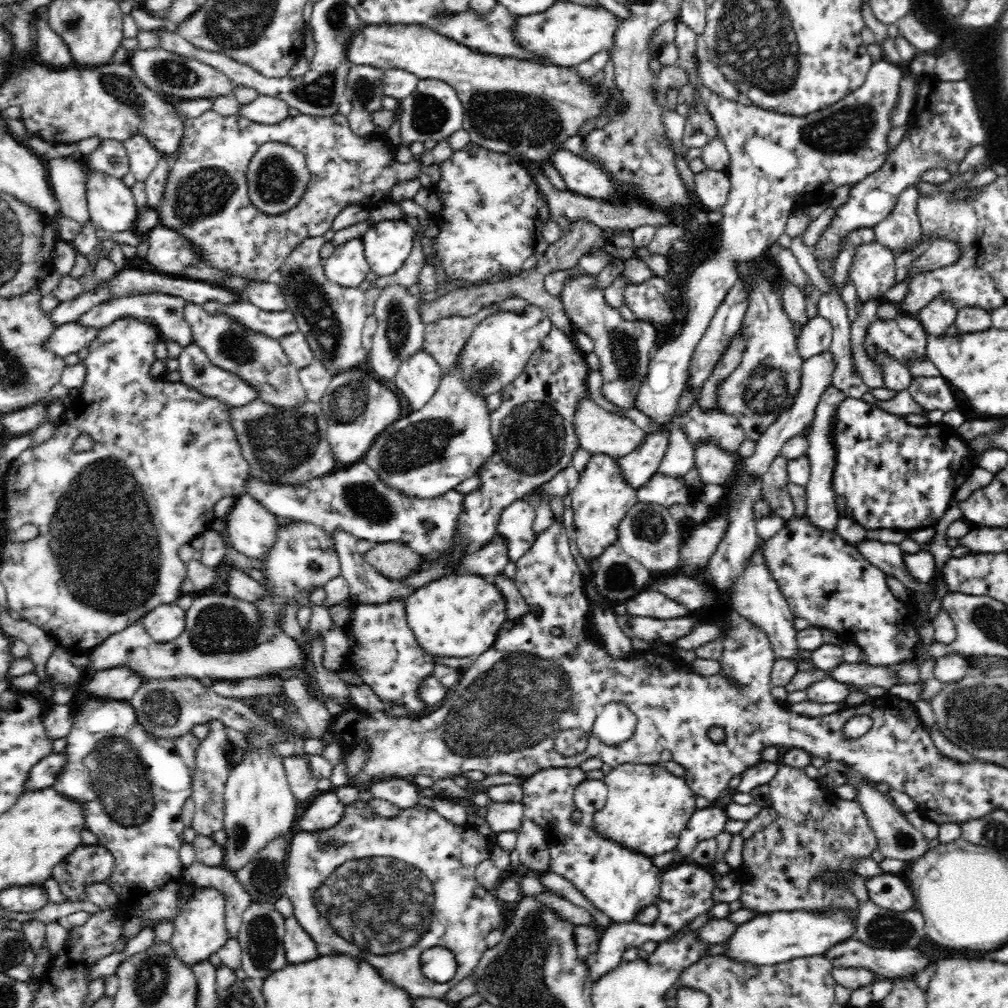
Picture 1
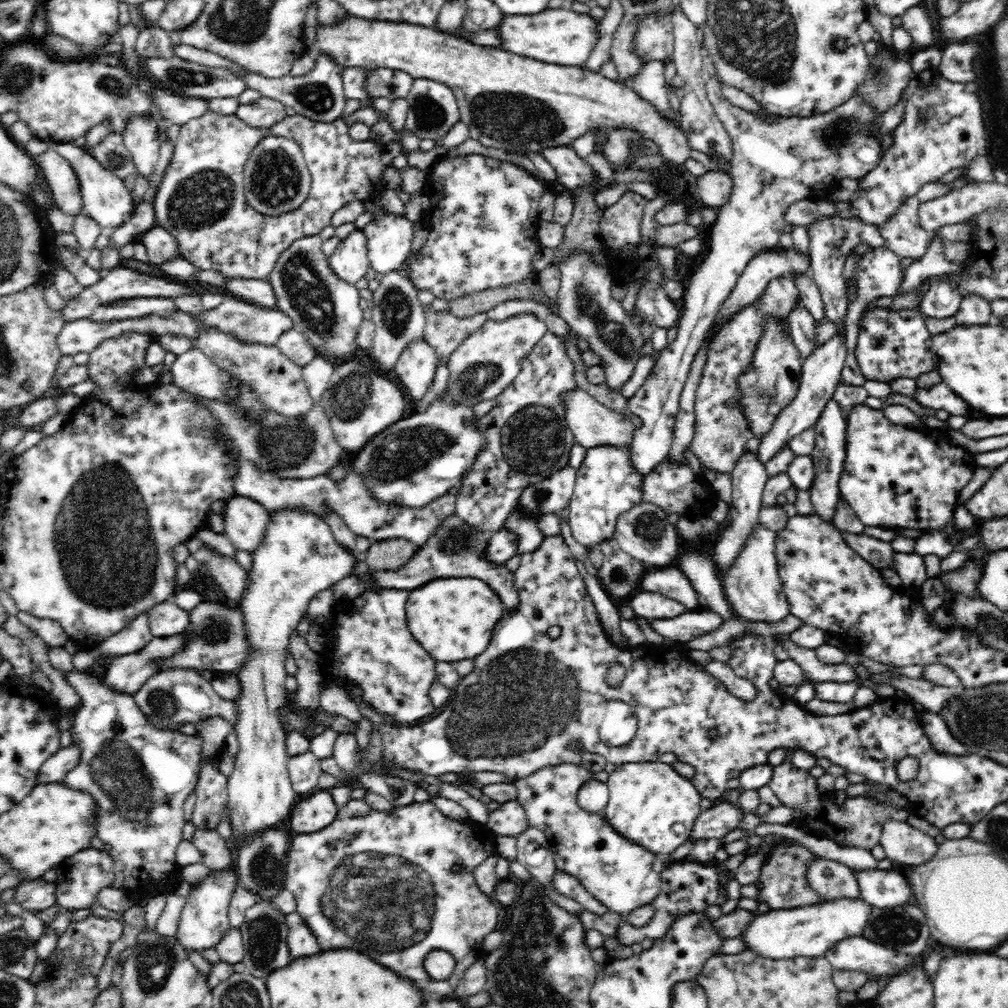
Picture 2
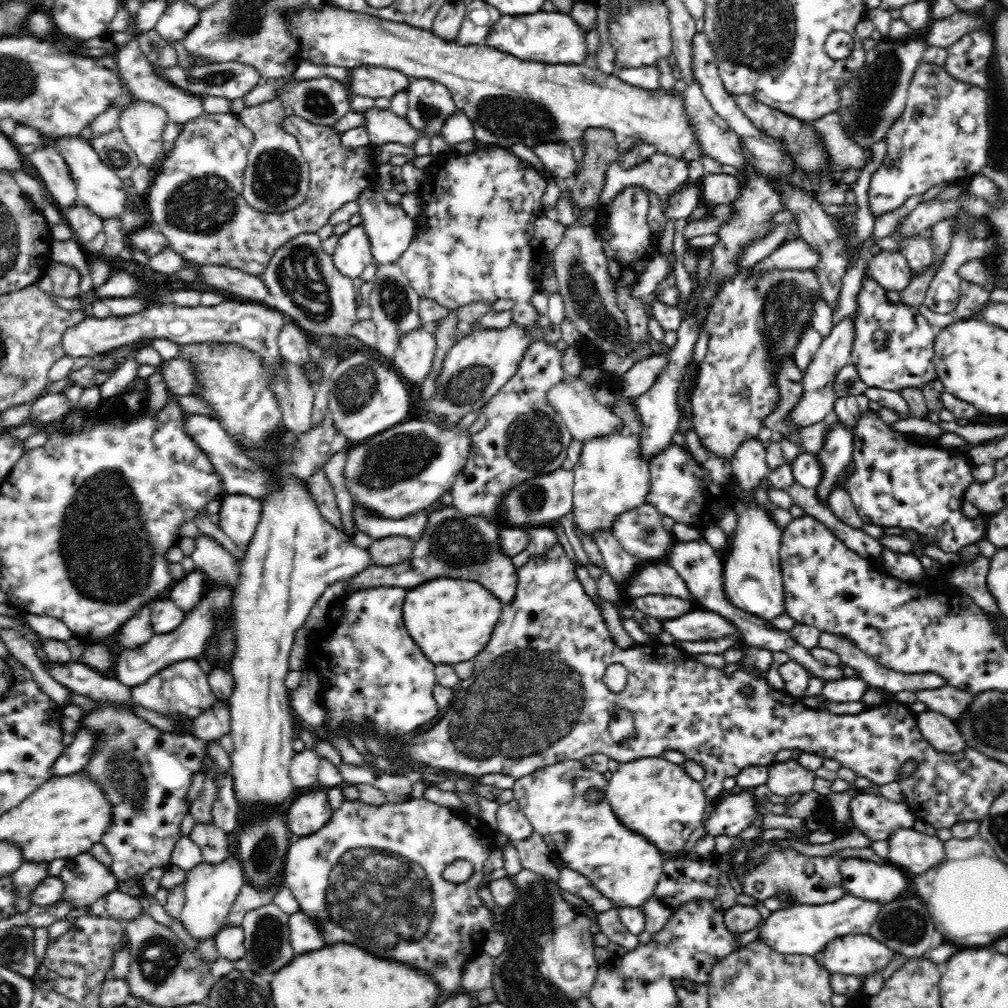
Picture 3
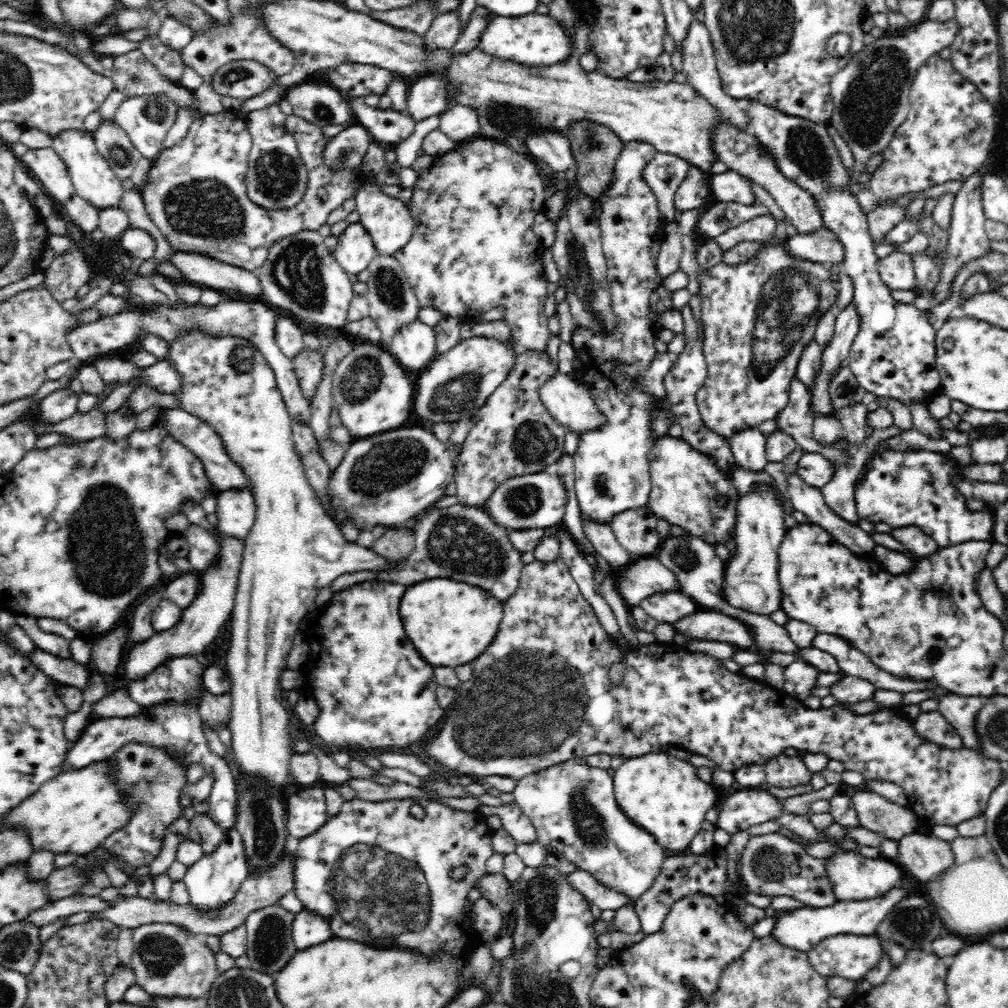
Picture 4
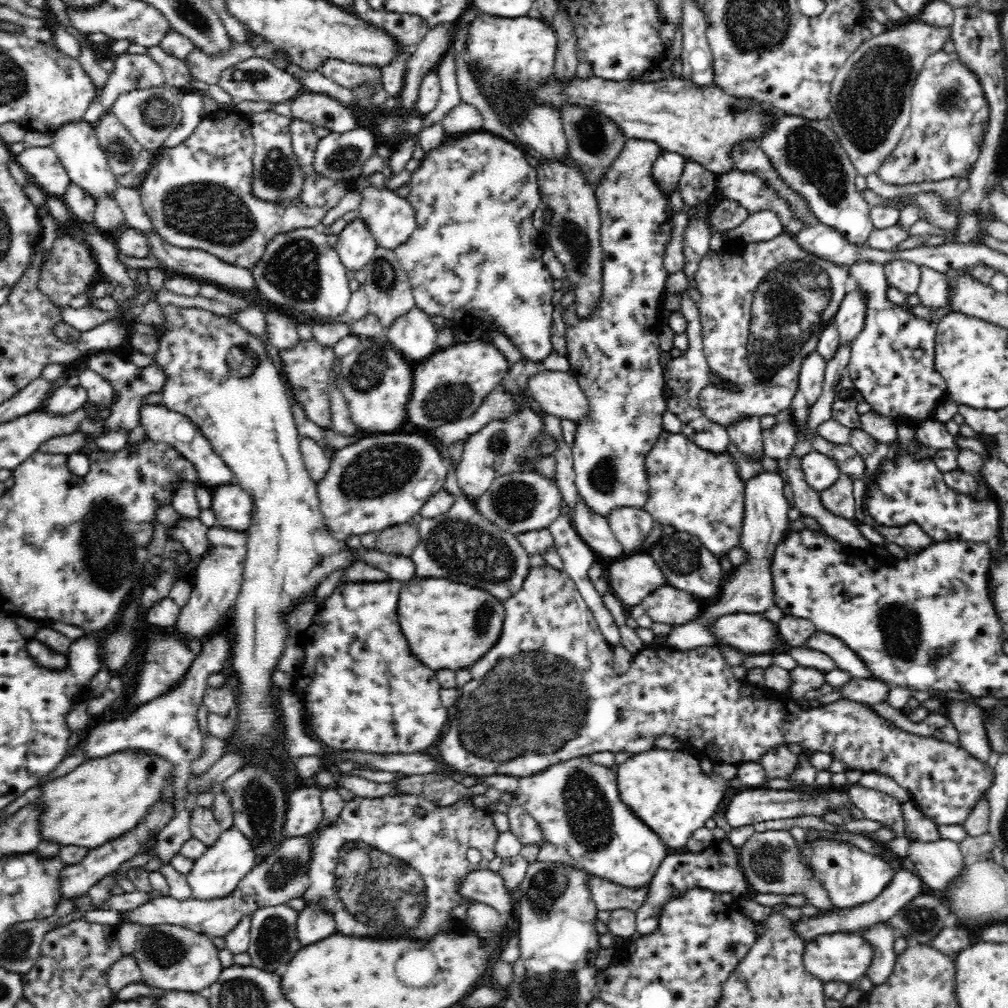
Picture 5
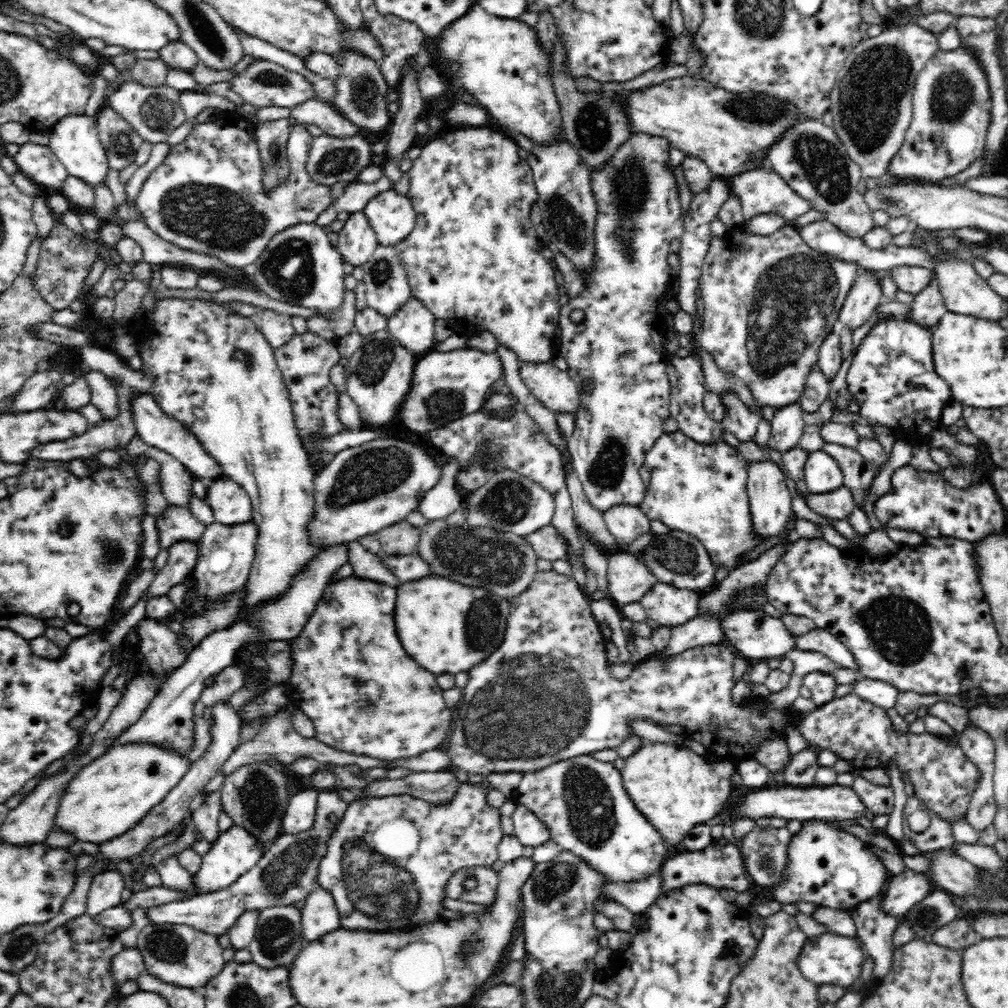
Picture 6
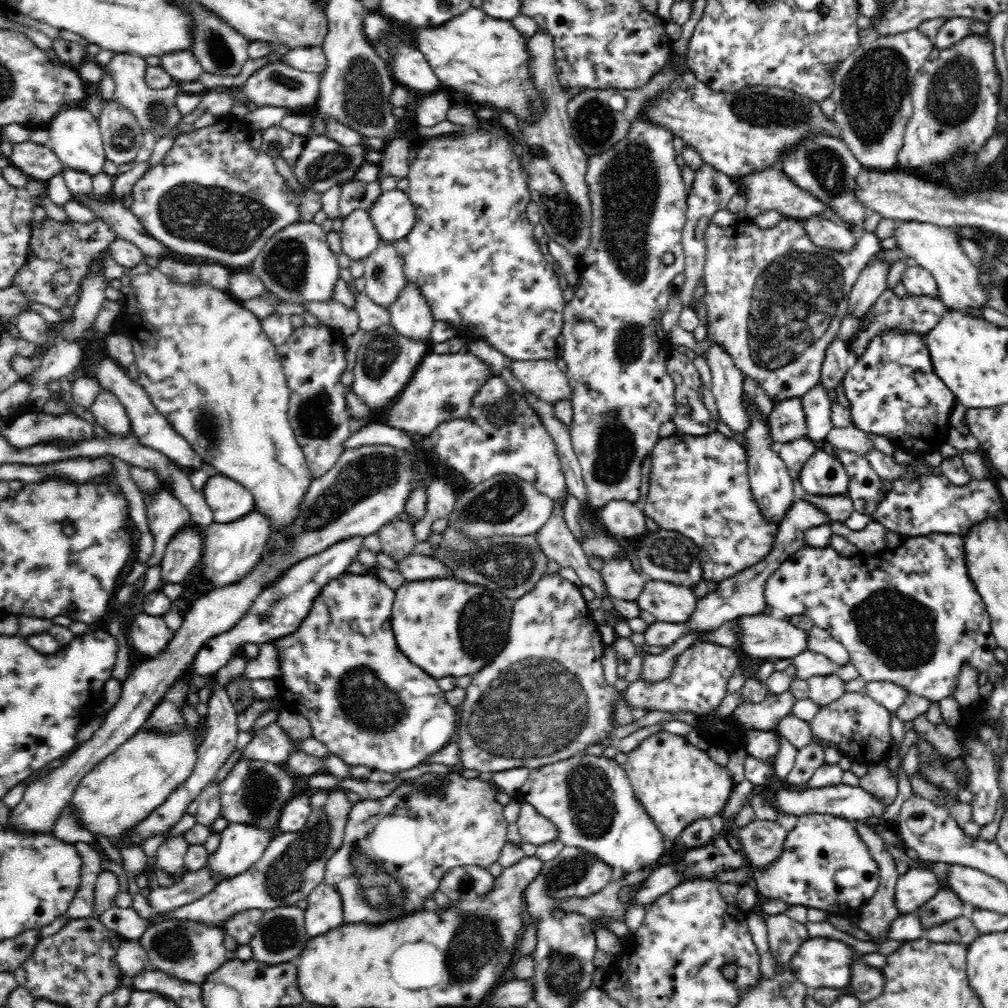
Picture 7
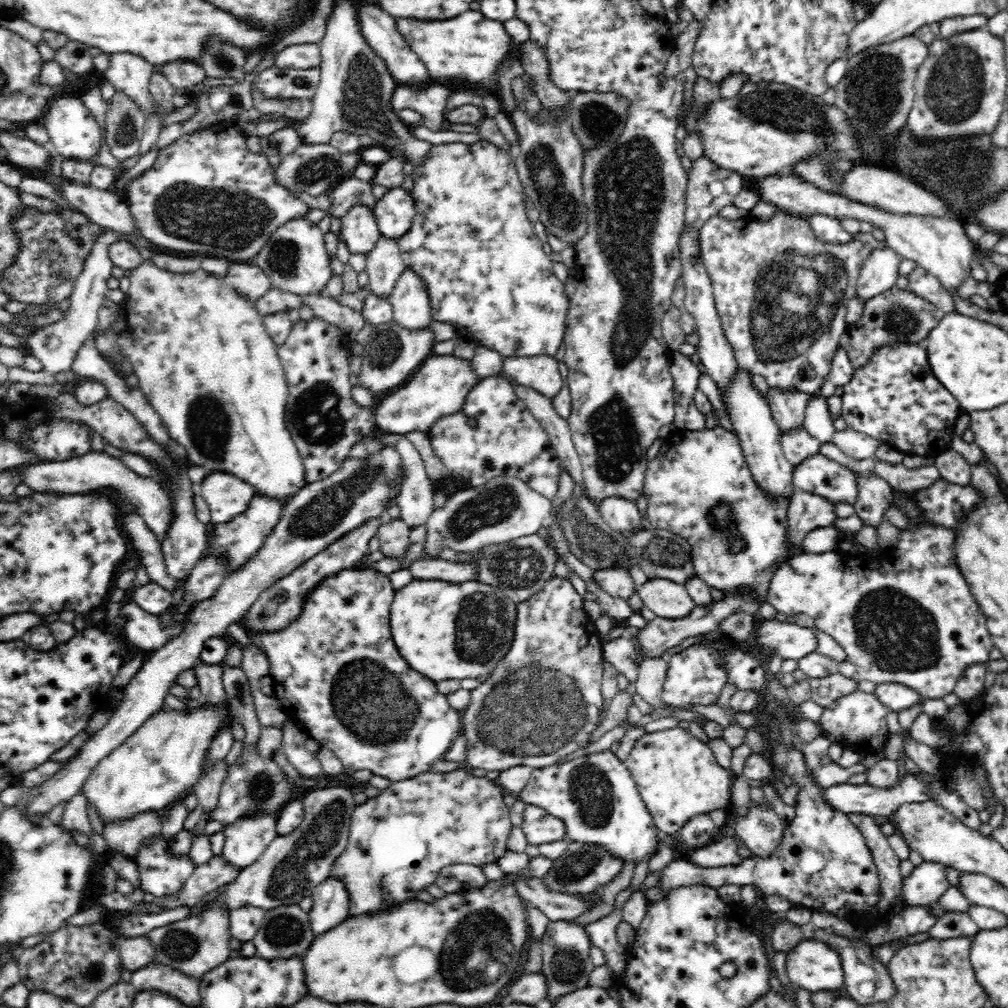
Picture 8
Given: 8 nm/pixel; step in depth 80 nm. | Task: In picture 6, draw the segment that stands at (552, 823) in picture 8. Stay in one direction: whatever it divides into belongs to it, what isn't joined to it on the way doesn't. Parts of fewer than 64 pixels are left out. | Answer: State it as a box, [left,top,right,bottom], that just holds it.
[511,805,551,846]

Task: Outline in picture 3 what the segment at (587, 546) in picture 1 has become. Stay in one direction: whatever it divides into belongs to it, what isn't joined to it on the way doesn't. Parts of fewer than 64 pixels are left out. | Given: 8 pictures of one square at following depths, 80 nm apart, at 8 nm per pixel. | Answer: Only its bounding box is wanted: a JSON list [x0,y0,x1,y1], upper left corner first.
[570,396,651,534]

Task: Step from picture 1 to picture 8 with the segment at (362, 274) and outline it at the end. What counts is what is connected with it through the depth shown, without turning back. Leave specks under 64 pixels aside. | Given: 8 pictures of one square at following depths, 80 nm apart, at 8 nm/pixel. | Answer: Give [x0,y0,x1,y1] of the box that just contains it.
[338,205,381,254]

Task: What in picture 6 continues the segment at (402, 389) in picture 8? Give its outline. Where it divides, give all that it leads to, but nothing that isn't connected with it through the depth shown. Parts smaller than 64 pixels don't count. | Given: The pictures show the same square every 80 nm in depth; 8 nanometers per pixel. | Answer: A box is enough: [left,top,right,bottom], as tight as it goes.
[395,348,502,437]

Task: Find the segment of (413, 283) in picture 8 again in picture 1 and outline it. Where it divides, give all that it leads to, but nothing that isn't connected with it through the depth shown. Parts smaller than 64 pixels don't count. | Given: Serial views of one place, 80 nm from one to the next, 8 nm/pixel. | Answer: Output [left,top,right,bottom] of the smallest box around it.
[394,348,441,411]

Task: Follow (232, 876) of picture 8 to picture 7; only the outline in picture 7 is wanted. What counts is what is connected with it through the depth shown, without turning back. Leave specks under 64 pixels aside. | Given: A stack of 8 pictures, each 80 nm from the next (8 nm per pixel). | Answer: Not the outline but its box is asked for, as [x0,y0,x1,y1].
[147,866,226,914]

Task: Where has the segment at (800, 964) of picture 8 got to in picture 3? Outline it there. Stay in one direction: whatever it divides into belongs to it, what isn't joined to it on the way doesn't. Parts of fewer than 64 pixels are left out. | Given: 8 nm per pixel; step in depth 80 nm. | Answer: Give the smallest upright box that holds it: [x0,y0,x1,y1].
[813,934,902,977]

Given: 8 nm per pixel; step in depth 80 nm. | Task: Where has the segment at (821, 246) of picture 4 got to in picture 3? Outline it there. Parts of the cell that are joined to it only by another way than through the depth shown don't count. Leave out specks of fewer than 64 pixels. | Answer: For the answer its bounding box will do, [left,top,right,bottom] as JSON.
[756,238,822,270]

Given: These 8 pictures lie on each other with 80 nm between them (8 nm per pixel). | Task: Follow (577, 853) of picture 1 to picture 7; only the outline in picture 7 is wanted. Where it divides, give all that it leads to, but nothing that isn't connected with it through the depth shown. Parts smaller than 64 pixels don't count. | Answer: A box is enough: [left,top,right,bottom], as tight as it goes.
[516,755,665,876]

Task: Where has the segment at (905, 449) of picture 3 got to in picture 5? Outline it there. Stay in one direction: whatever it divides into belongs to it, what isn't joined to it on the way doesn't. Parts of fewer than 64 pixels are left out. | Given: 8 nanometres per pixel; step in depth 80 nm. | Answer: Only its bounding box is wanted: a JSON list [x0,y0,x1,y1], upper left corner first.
[868,454,1001,550]

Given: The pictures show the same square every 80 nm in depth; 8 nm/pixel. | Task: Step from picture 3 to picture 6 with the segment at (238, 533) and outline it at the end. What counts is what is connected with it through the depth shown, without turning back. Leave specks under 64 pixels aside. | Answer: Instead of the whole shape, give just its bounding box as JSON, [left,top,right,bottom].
[204,478,253,525]

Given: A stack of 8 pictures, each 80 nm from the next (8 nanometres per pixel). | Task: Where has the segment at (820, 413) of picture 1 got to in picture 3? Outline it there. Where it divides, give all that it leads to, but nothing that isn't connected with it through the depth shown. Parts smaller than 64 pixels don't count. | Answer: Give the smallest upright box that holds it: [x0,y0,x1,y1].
[817,419,853,503]

